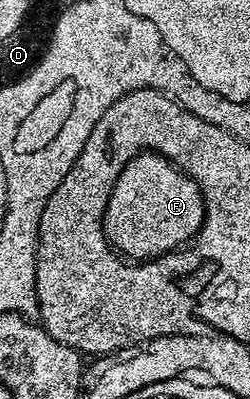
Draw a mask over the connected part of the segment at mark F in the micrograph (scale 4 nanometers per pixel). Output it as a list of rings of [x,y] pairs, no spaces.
[[[143,152],[122,169],[102,217],[106,239],[130,260],[149,260],[191,241],[202,227],[206,205],[196,182],[163,154]]]

